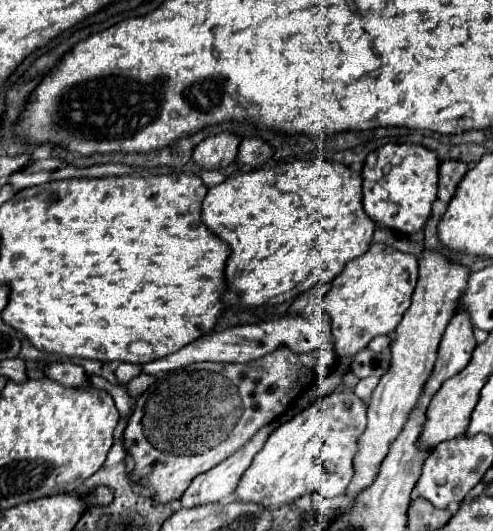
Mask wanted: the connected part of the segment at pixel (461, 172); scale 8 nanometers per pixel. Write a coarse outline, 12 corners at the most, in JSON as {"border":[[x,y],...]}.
{"border":[[444,161],[438,199],[448,203],[466,175],[468,165]]}

